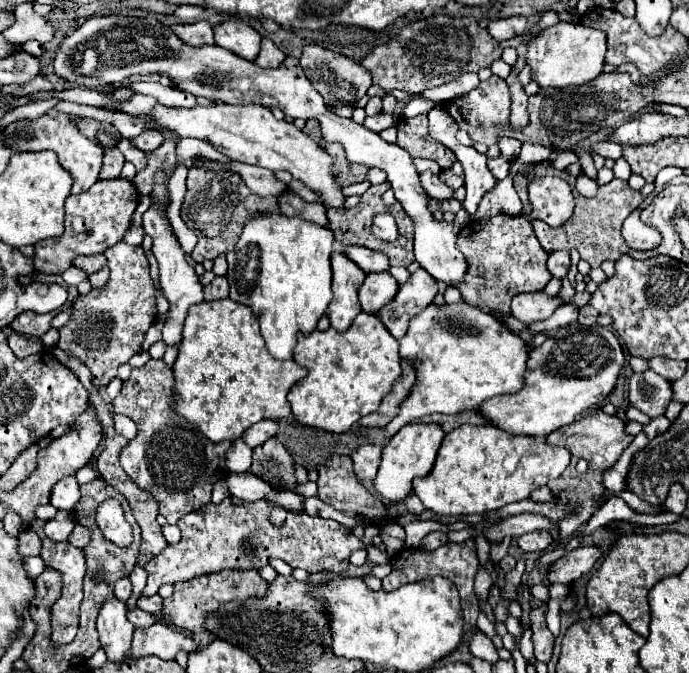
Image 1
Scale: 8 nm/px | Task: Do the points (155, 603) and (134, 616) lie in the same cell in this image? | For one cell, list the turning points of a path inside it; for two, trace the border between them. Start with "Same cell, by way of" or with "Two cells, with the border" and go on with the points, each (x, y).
Two cells, with the border (137, 607), (139, 609), (145, 610), (146, 612), (151, 612), (152, 614), (155, 614), (157, 617), (160, 617)

